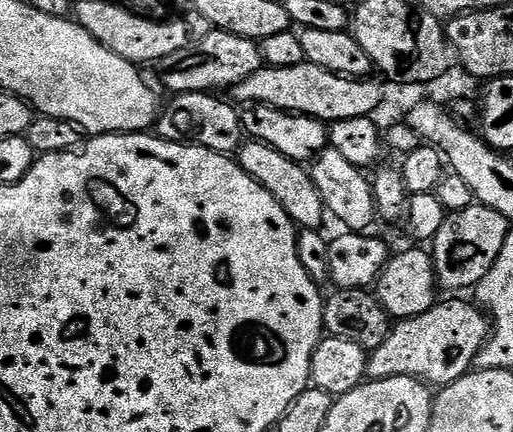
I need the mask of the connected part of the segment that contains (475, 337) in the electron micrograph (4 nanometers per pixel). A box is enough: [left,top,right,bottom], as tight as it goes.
[368,299,491,387]

